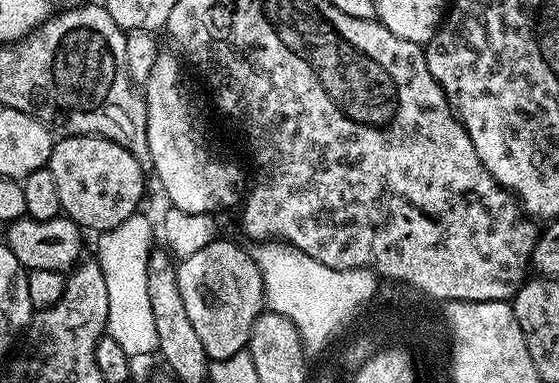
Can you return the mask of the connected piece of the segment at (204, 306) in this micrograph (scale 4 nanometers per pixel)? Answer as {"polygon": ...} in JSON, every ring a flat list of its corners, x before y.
{"polygon":[[217,237,207,243,198,253,179,260,179,270,197,271,200,274,200,291,184,291,186,313,202,337,209,360,215,361,234,357,247,348,252,327,261,318,265,310,263,281,260,266,255,258,248,255,236,243]]}

